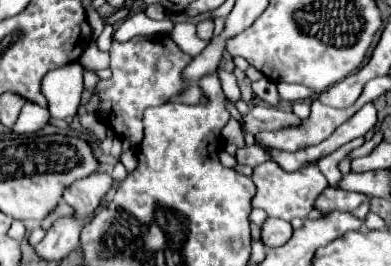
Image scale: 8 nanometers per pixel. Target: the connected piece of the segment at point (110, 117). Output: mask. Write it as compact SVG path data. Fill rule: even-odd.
M153 34L153 36L135 36L129 42L113 42L111 44L111 70L113 76L109 80L101 80L97 90L101 96L101 108L97 116L101 122L111 126L117 136L129 138L131 144L139 144L143 140L143 112L149 106L161 106L171 96L177 96L185 82L181 78L181 70L191 62L191 56L179 50L179 46L171 40L169 34ZM169 56L173 60L173 70L161 74L157 70L157 58Z

